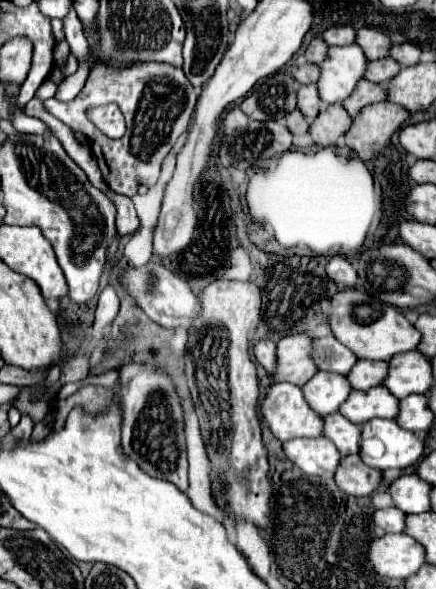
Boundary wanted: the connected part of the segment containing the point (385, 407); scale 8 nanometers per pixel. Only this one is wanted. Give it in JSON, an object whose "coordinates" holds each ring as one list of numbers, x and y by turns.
{"coordinates":[[375,386,367,392,353,392,339,412,361,426,373,418,397,418,399,400,385,386]]}

